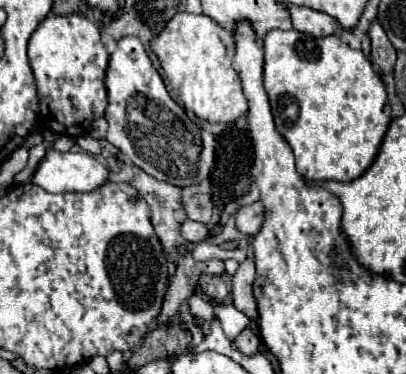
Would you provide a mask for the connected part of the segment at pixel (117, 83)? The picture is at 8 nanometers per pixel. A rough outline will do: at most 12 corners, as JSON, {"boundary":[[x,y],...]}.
{"boundary":[[137,37],[107,67],[107,141],[159,181],[197,185],[215,139]]}

